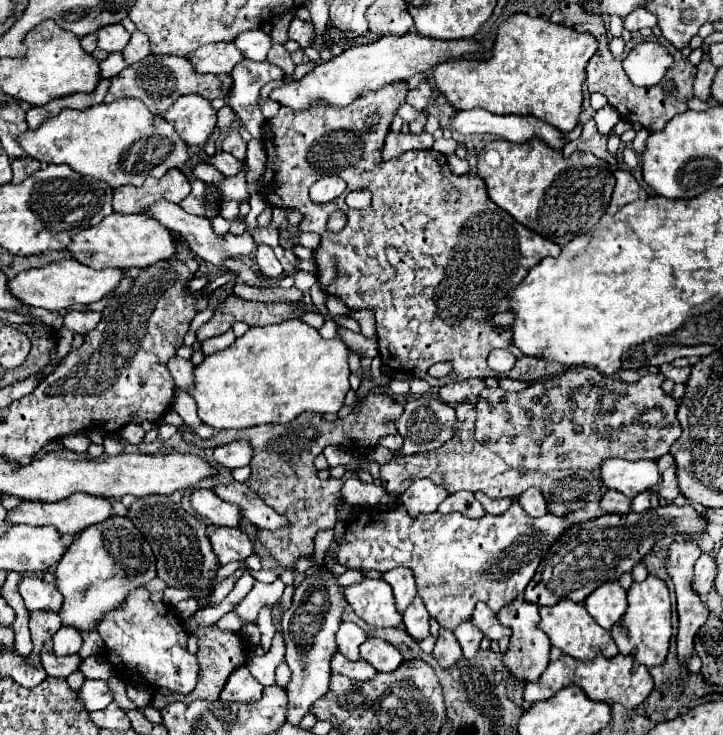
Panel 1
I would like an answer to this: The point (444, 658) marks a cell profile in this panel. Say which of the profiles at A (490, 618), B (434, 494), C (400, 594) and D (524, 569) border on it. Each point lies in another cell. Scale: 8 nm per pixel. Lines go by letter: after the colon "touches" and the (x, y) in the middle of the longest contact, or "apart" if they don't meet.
A: apart
B: apart
C: apart
D: touches (446, 629)

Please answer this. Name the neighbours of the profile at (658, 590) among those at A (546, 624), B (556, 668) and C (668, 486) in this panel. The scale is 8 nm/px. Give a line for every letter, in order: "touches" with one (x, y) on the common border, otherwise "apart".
A: touches (614, 641)
B: touches (634, 660)
C: apart

